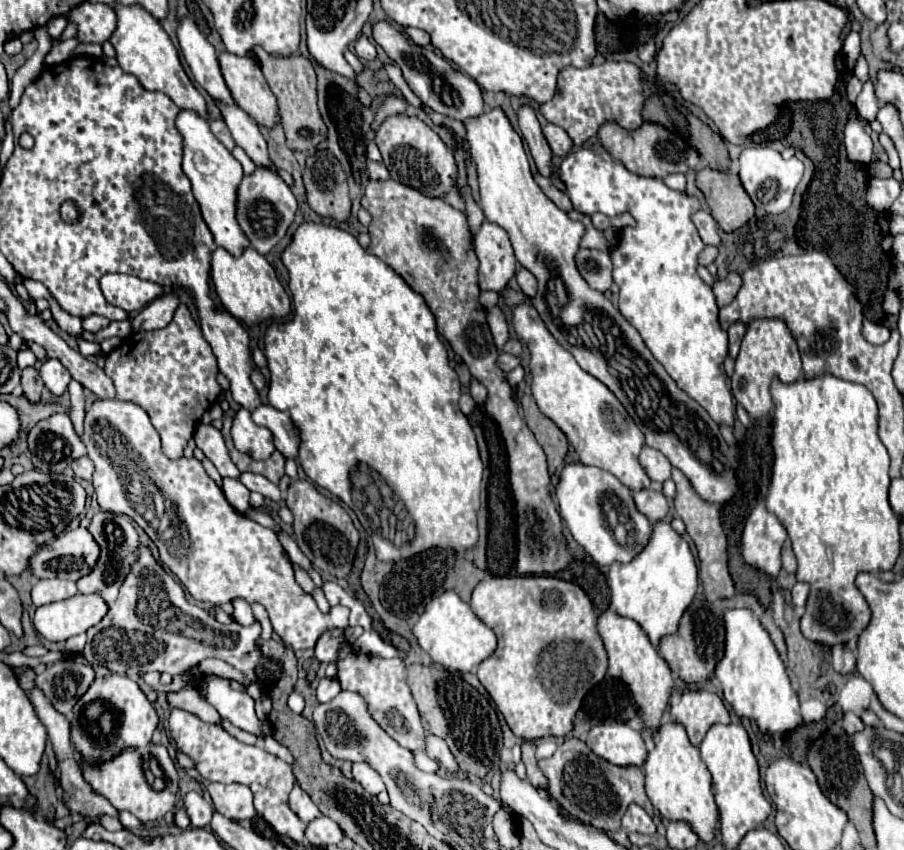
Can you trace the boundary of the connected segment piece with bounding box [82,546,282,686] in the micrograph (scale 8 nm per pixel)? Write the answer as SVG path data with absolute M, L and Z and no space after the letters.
M144 546L138 550L138 562L130 568L118 600L86 634L88 642L82 654L84 660L90 666L106 666L114 674L132 676L152 670L184 674L188 668L198 666L206 658L220 658L228 662L260 686L270 686L270 682L274 682L274 674L282 674L282 666L278 666L278 662L262 658L262 648L258 646L258 622L248 628L234 620L228 626L220 624L208 614L208 610L186 600L182 586L166 574L160 564L156 564L150 550Z

